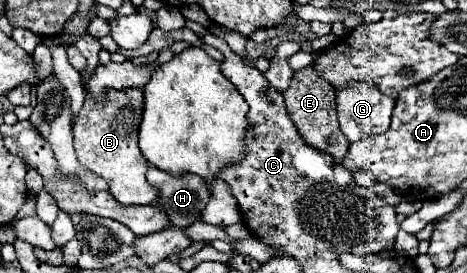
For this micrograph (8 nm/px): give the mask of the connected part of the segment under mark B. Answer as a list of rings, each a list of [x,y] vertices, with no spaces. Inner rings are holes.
[[[125,87],[121,91],[107,89],[105,101],[85,93],[83,109],[73,125],[73,143],[79,163],[95,171],[109,183],[109,193],[123,205],[149,205],[157,199],[157,191],[145,181],[149,163],[141,157],[137,147],[137,133],[143,113],[143,91],[139,87]]]

